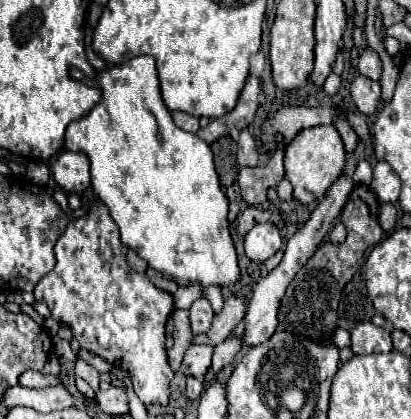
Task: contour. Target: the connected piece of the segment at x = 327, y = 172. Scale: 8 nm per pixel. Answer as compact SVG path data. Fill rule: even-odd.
M332 124L314 126L306 128L304 132L298 132L296 138L286 148L284 166L286 166L286 178L294 186L294 198L298 198L302 204L312 204L314 200L322 200L328 188L338 180L338 176L344 172L346 166L346 152L340 134Z

